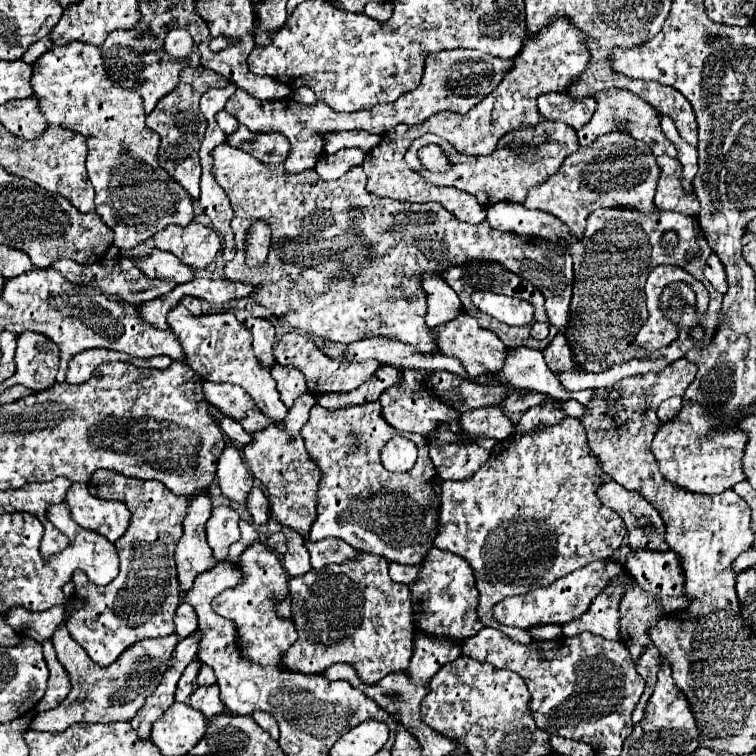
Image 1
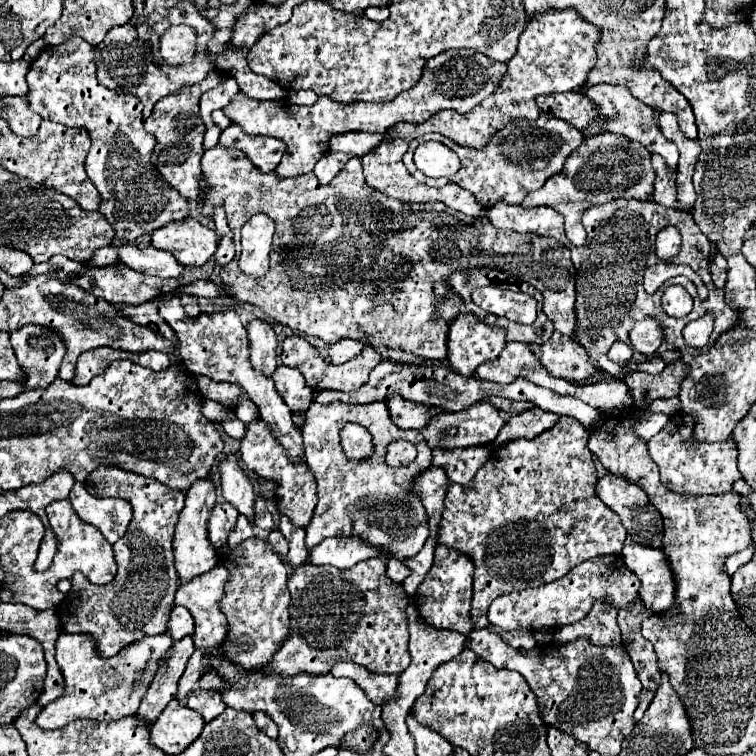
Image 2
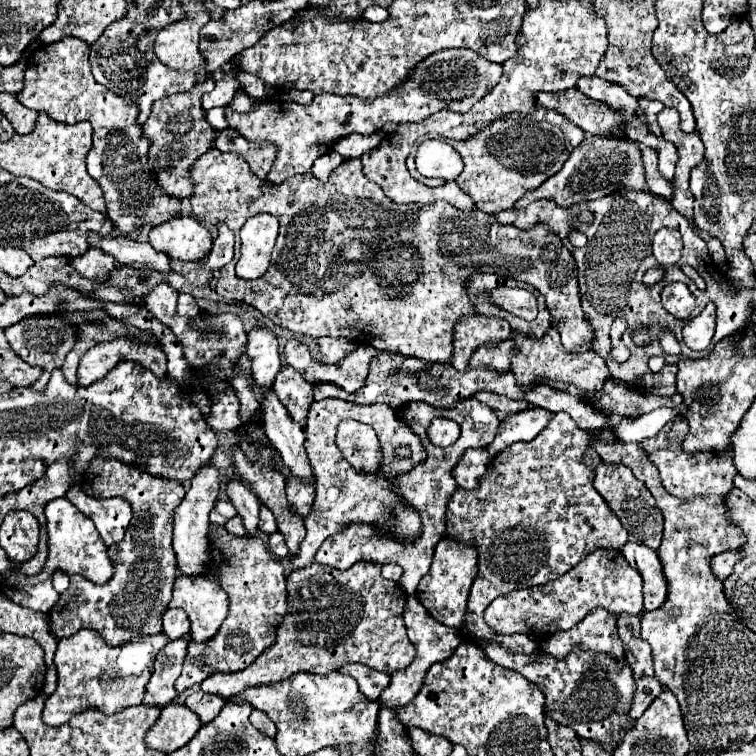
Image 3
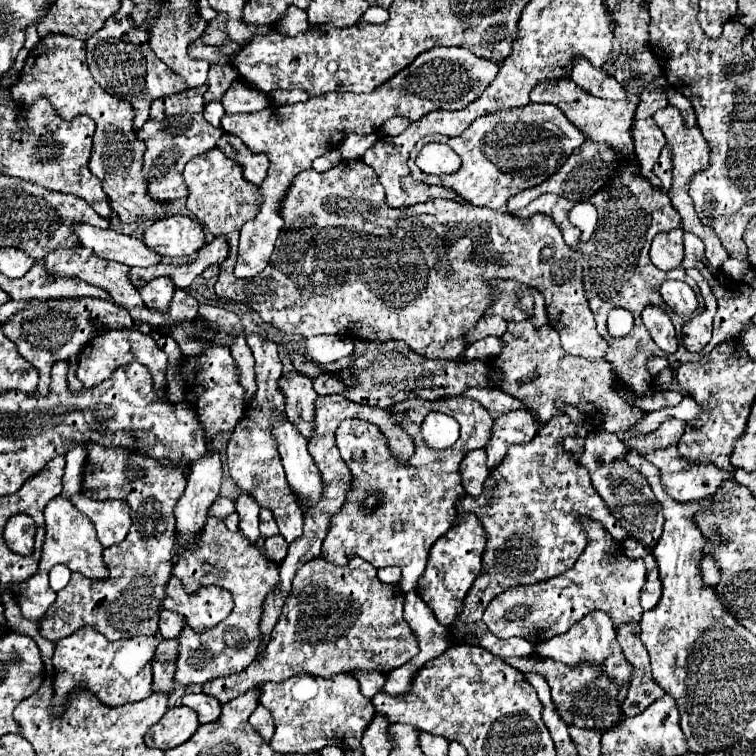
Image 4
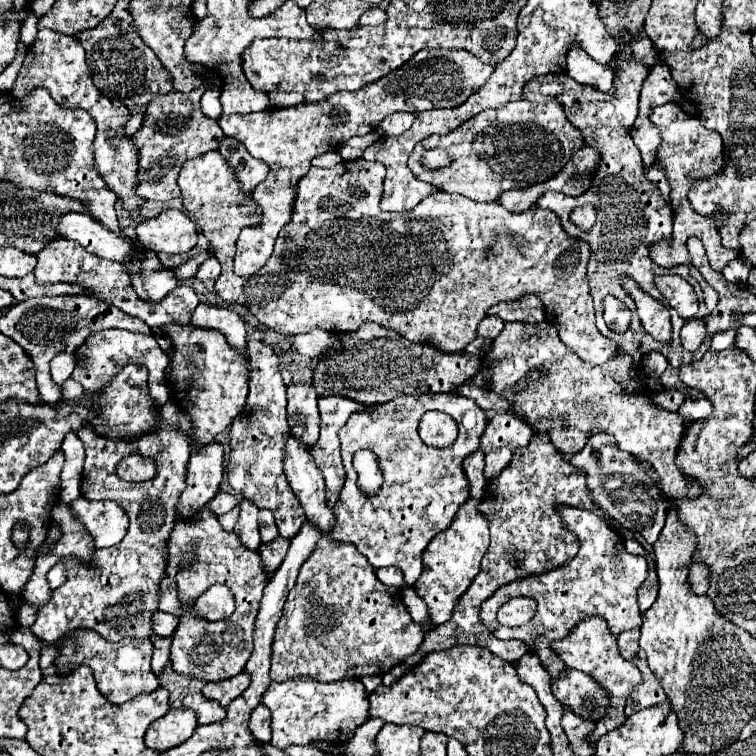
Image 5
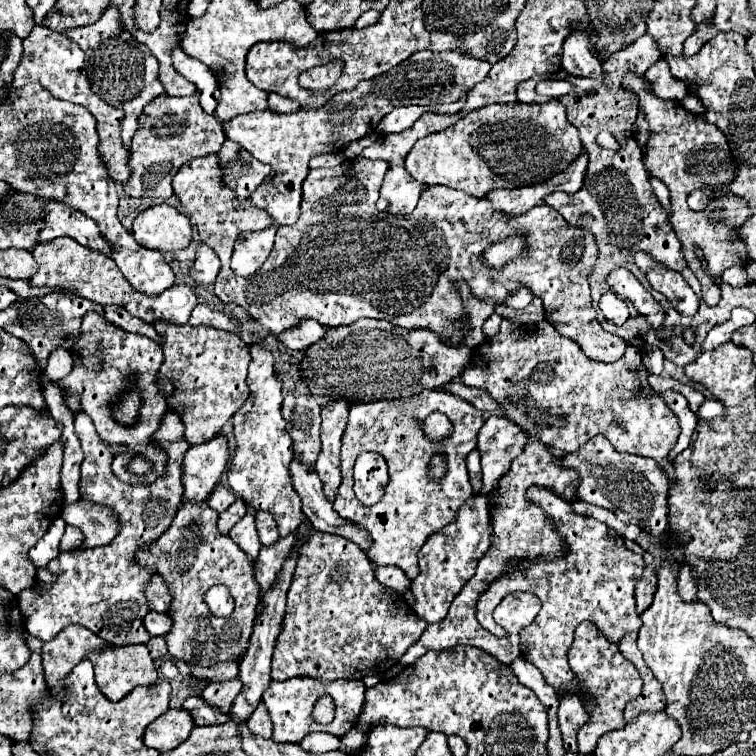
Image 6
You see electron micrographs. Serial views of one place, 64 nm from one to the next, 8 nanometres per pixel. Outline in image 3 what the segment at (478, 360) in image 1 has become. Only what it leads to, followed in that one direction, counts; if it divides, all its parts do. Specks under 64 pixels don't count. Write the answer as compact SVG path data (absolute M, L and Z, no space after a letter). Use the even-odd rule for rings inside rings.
M482 314L464 316L456 324L454 332L454 356L450 364L456 370L468 368L468 358L476 346L494 340L506 340L510 336L510 324L504 318L488 318Z

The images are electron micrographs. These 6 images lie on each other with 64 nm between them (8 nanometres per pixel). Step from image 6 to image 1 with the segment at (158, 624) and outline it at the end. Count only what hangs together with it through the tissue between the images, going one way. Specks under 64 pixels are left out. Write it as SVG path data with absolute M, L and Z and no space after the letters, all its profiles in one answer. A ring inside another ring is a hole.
M180 604L178 610L176 610L176 616L174 616L174 630L176 630L176 636L186 638L190 634L194 634L198 628L198 620L196 620L196 612L188 606L188 604Z

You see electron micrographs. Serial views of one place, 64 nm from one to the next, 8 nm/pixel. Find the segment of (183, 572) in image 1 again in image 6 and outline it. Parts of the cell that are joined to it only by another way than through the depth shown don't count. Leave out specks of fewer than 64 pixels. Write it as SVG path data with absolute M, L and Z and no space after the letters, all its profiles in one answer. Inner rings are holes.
M216 434L208 442L190 446L182 460L184 500L206 500L220 482L220 474L228 460L230 448L224 434Z

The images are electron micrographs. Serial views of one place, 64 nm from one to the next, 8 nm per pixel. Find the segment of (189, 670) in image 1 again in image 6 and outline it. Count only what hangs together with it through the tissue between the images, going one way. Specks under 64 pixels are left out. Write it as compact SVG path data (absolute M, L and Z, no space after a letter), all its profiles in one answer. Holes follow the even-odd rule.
M184 502L172 520L170 528L152 544L136 550L136 564L160 574L170 590L172 602L168 616L172 616L172 628L166 634L168 652L172 658L212 666L220 660L236 660L246 652L252 624L258 616L258 584L254 580L254 562L216 528L218 512L204 502ZM212 586L226 586L234 598L234 612L228 618L216 618L208 612L204 596Z

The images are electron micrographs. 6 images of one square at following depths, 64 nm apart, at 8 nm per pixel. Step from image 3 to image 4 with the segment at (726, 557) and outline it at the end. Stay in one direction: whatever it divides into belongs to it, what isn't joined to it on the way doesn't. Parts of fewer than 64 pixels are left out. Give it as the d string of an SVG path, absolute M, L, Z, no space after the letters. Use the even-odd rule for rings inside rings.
M706 556L700 562L700 578L704 580L704 586L708 586L708 588L714 588L718 584L720 574L718 574L718 568L716 568L716 562L712 556Z

